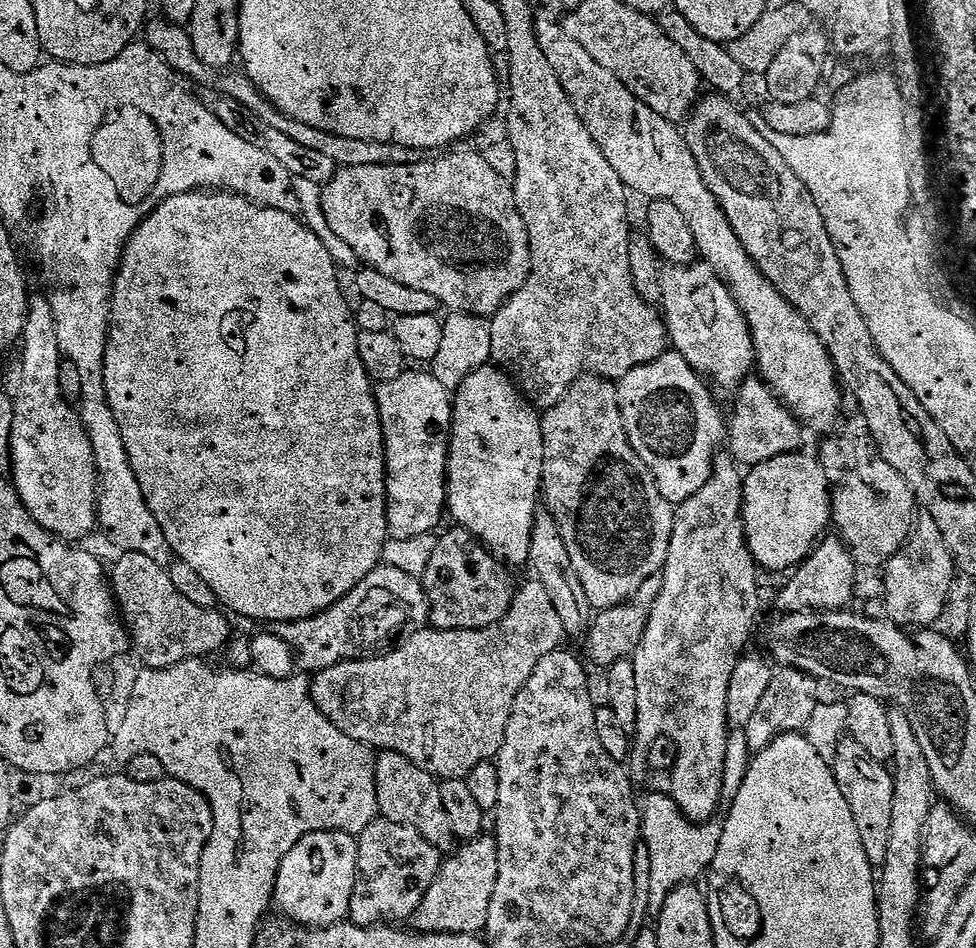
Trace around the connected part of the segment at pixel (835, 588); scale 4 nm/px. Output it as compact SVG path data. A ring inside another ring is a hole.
M832 534L821 539L812 549L812 553L804 559L804 563L787 577L788 585L777 594L776 604L781 608L779 611L787 614L789 612L838 612L847 609L851 605L848 603L851 602L852 595L856 592L856 572L858 573L858 565L852 559L847 544L839 535Z

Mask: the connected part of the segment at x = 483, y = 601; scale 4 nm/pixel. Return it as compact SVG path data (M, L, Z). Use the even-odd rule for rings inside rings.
M459 526L453 529L453 532L439 537L437 549L434 550L430 564L422 575L424 592L428 596L428 619L431 627L456 632L459 628L485 628L491 624L497 624L510 610L512 599L516 597L518 591L517 581L512 581L512 576L508 573L511 571L497 560L475 536Z

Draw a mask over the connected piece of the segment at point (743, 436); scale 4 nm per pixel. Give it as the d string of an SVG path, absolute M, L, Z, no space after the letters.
M749 378L745 380L738 389L738 395L740 395L740 401L737 402L736 409L732 412L732 421L728 424L728 444L732 447L731 455L741 465L761 464L775 456L785 456L788 452L797 451L801 447L802 434L797 429L796 417L785 404L781 404L779 396L764 383L763 379Z

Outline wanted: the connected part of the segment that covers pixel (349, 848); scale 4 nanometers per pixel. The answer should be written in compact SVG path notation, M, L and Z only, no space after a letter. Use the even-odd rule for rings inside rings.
M315 832L302 839L282 858L282 866L278 870L276 879L276 895L274 908L277 908L283 919L294 924L302 924L305 928L329 928L332 924L339 924L349 919L350 898L356 889L358 873L357 837L345 832Z

